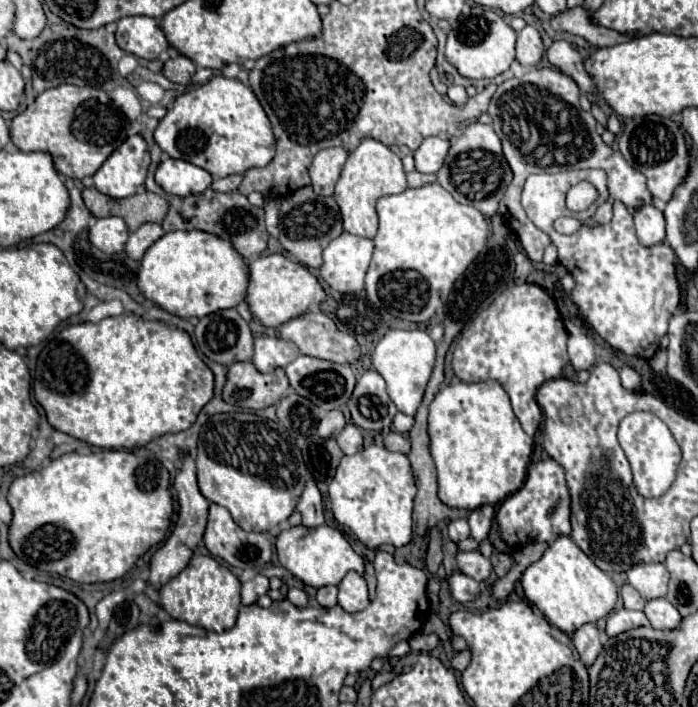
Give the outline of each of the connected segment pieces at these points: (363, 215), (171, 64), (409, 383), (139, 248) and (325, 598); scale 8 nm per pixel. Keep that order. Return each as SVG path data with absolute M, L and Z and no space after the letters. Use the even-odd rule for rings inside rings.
M363 139L359 147L353 153L349 153L349 159L341 171L341 177L337 181L335 195L333 195L341 209L343 229L347 233L373 239L377 233L377 211L375 211L377 199L383 195L401 193L405 189L407 189L407 181L405 181L401 159L387 145L375 139Z
M177 55L177 57L171 57L165 61L165 67L163 67L163 75L173 81L173 83L179 83L179 85L189 85L191 83L191 77L195 75L195 65L183 57L183 55Z
M421 329L387 331L385 337L377 343L377 347L371 355L371 363L379 371L379 375L385 379L387 393L393 399L393 403L397 405L397 409L403 411L405 415L415 415L415 411L423 399L427 381L431 377L433 365L435 365L435 343L429 337L429 333L425 333Z
M145 223L145 225L141 225L137 231L129 233L129 239L127 239L127 245L125 245L125 253L127 253L131 259L139 261L139 259L143 257L143 253L145 253L163 233L165 233L165 231L163 231L161 225L157 225L157 223Z
M335 585L321 587L321 589L317 591L317 601L319 601L319 605L323 605L323 607L335 607L335 605L337 605L337 587L335 587Z

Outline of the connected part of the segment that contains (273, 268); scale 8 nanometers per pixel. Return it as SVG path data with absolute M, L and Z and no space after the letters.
M281 253L261 255L247 265L249 269L249 285L247 285L247 305L251 315L261 321L265 327L279 327L291 317L299 317L305 313L309 305L319 305L325 301L325 293L319 281L303 267L301 263L287 259Z

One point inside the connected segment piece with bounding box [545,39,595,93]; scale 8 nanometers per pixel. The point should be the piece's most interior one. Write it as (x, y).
(561, 55)

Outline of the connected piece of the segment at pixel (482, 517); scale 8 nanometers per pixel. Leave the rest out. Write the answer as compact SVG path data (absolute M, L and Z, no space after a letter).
M491 505L479 507L475 511L471 511L469 515L469 527L471 527L471 537L477 541L483 541L489 537L489 529L491 529L491 521L495 517L495 509Z

